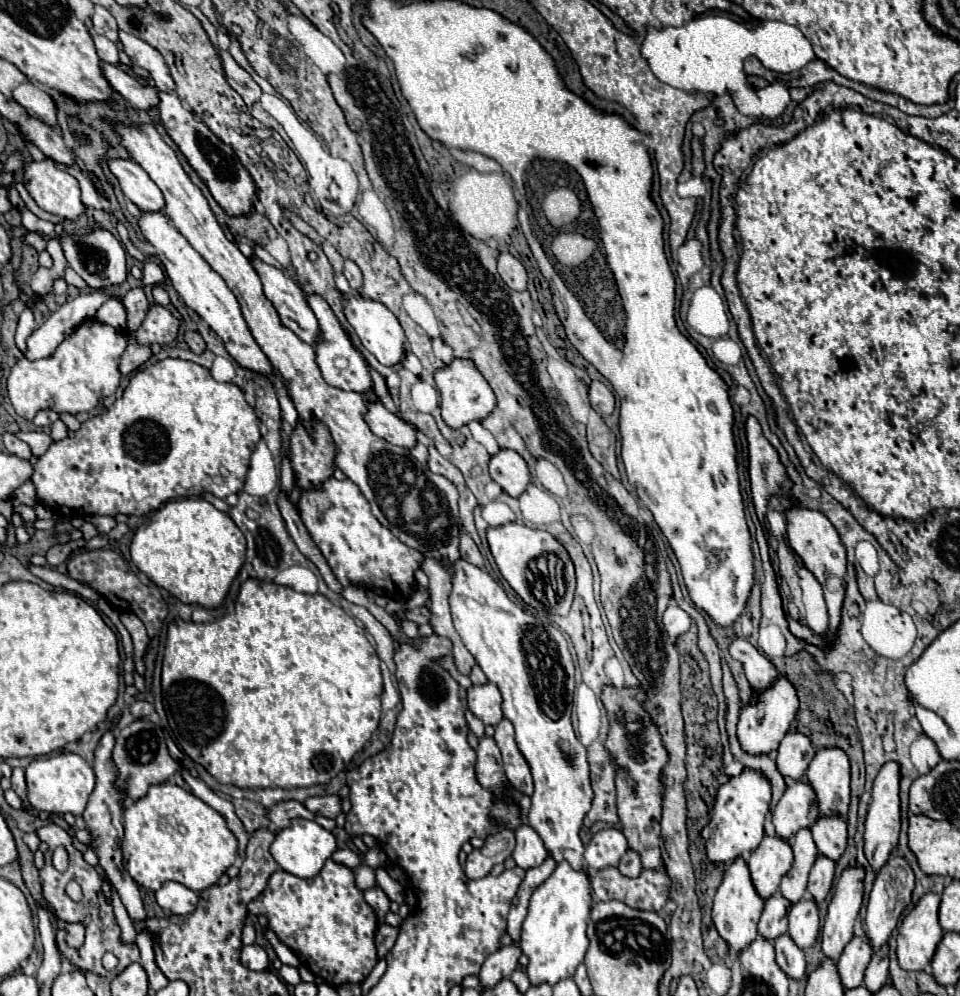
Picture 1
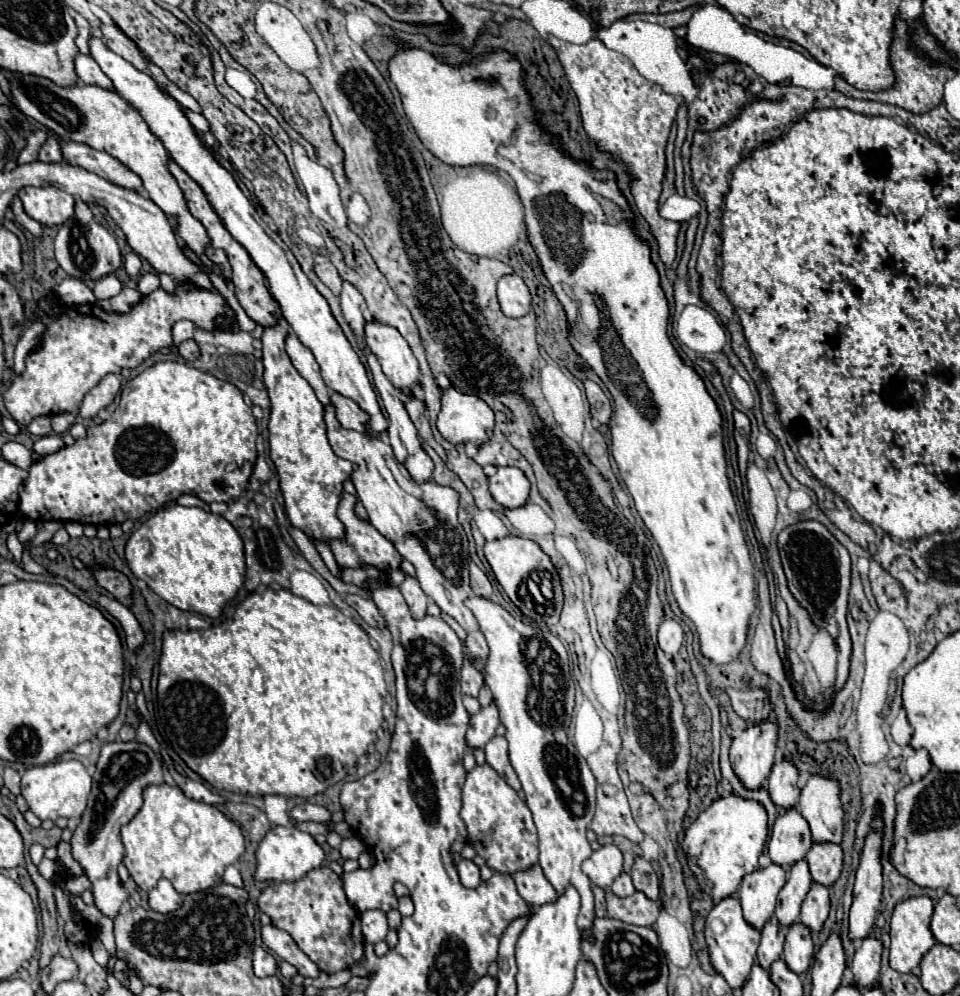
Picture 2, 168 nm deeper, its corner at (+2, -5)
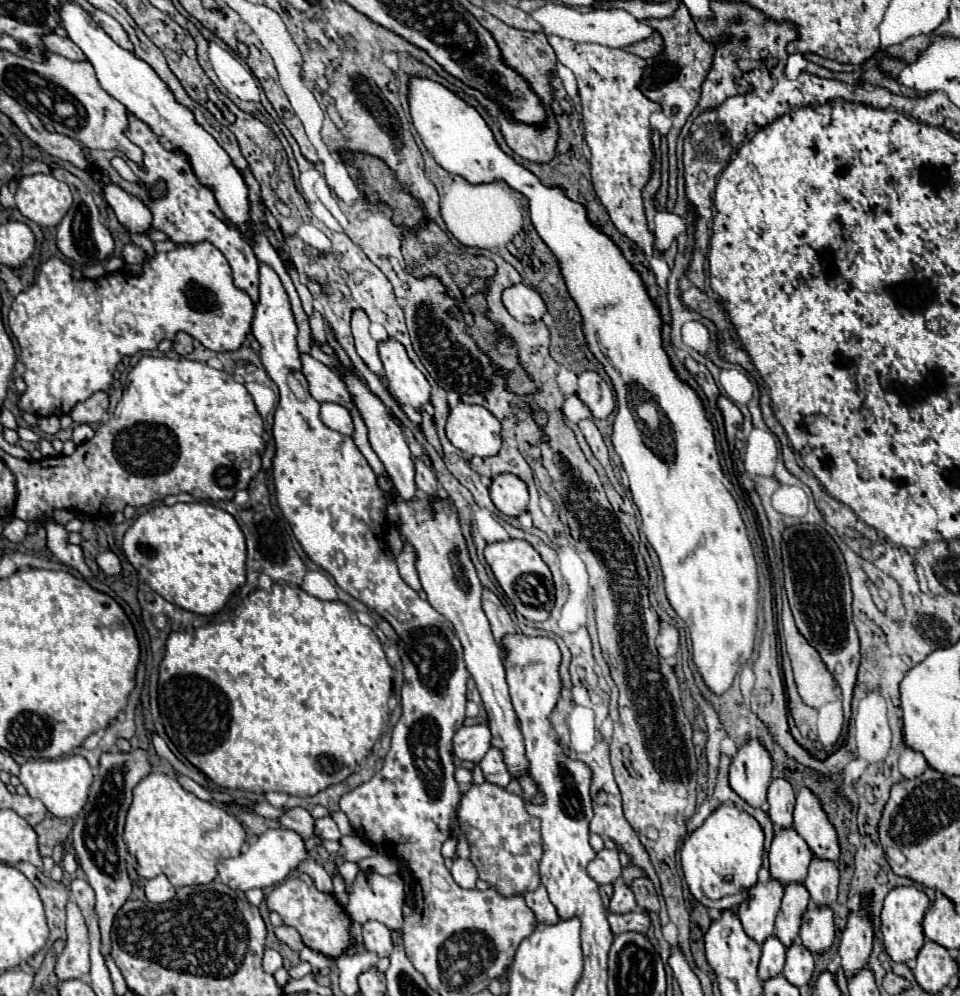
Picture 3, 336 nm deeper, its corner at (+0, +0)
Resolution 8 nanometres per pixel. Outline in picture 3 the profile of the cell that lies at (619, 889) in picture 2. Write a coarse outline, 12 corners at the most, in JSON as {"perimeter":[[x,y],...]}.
{"perimeter":[[618,882],[608,912],[626,914],[638,908],[632,890]]}

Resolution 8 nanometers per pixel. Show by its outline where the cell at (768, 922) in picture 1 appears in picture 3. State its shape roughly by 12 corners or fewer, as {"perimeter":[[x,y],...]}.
{"perimeter":[[778,938],[762,944],[758,976],[778,976],[784,968],[786,948]]}

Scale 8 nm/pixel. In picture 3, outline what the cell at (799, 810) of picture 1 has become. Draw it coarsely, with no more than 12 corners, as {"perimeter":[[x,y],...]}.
{"perimeter":[[794,828],[776,830],[770,876],[782,886],[806,880],[812,854]]}

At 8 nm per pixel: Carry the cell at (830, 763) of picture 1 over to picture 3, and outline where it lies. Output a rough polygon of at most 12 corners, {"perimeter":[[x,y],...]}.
{"perimeter":[[808,788],[796,796],[794,830],[814,858],[838,862],[836,830]]}

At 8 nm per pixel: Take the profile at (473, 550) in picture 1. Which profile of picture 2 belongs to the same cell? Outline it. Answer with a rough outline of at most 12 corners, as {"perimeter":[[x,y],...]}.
{"perimeter":[[470,561],[470,587],[476,595],[492,597],[488,577]]}

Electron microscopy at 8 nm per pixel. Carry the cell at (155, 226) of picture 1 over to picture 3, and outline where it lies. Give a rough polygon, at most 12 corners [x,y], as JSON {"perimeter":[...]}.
{"perimeter":[[102,188],[118,220],[136,234],[150,230],[152,214],[134,196]]}

